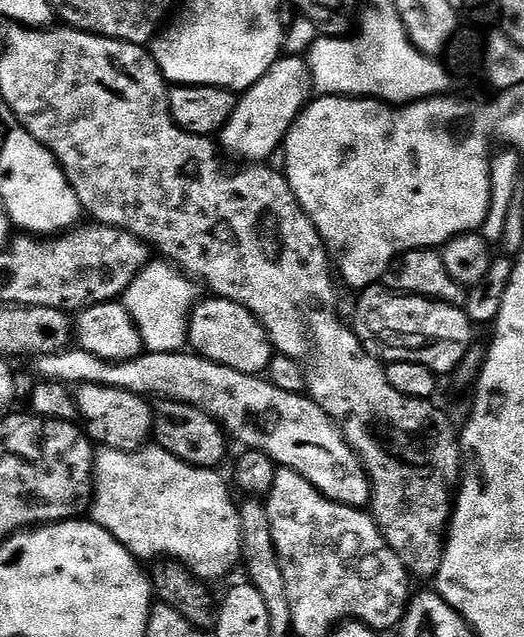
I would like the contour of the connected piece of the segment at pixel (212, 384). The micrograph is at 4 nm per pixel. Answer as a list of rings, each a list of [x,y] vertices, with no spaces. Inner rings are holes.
[[[80,348],[60,350],[58,354],[45,354],[36,359],[35,366],[40,377],[47,382],[63,382],[76,388],[83,384],[103,384],[111,388],[126,390],[132,394],[150,396],[154,399],[170,398],[183,404],[200,406],[206,410],[216,422],[221,423],[228,437],[242,442],[242,447],[250,450],[262,450],[278,467],[299,472],[303,480],[307,480],[319,493],[327,496],[332,502],[344,506],[365,508],[371,502],[369,475],[366,474],[357,453],[349,446],[349,441],[341,434],[341,427],[323,412],[321,406],[313,403],[312,398],[304,393],[292,394],[283,392],[283,388],[275,388],[264,377],[235,372],[235,368],[223,368],[211,360],[192,352],[175,354],[151,354],[143,352],[139,357],[126,362],[108,362],[99,356],[91,356],[91,352]]]

